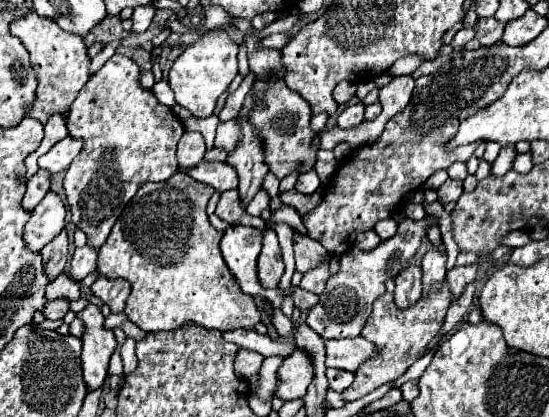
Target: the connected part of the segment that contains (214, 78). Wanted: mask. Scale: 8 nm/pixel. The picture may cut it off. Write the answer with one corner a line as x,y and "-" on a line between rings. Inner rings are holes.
208,32
196,44
184,48
170,68
168,84
176,94
176,102
192,112
192,116
206,118
214,112
216,100
222,92
228,90
230,82
238,74
238,44
230,40
226,32

